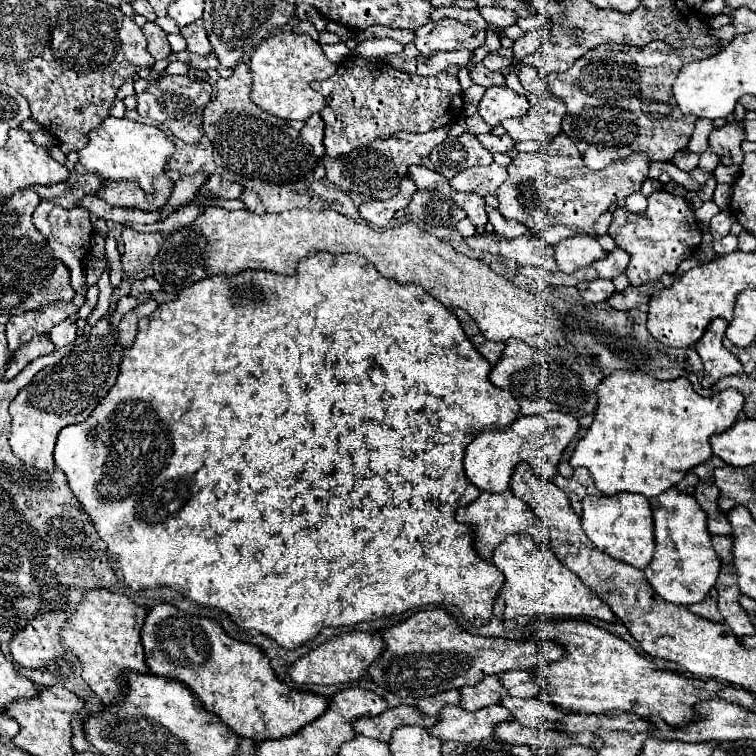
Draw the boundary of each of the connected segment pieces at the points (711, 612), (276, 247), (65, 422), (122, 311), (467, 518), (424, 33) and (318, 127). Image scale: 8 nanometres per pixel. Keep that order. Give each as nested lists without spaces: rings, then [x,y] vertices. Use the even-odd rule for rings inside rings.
[[[711,590],[711,592],[705,596],[703,602],[689,606],[689,610],[695,612],[695,614],[699,614],[701,618],[711,620],[711,622],[723,622],[723,618],[719,616],[719,610],[717,610],[717,592],[715,592],[715,590]]]
[[[209,206],[209,208],[205,208],[203,216],[195,220],[193,228],[199,234],[205,234],[209,240],[207,258],[203,260],[203,264],[207,264],[207,276],[215,276],[215,274],[229,274],[231,276],[231,274],[247,270],[247,268],[269,270],[275,274],[291,276],[297,272],[295,266],[299,264],[299,260],[309,258],[315,252],[331,252],[335,256],[355,252],[355,254],[363,256],[367,262],[375,264],[375,268],[385,278],[391,278],[399,284],[419,284],[425,288],[427,294],[431,294],[435,300],[439,300],[445,308],[467,310],[487,340],[505,342],[509,338],[517,338],[517,340],[527,342],[529,346],[535,346],[541,350],[541,348],[549,348],[549,346],[563,346],[565,338],[573,334],[563,324],[563,320],[557,318],[557,310],[551,304],[537,300],[531,290],[515,288],[515,284],[511,284],[509,280],[503,280],[503,276],[499,276],[497,272],[491,272],[491,266],[487,266],[483,260],[473,260],[473,258],[457,252],[451,244],[447,244],[431,234],[425,234],[413,222],[407,222],[407,224],[401,224],[395,228],[387,228],[387,230],[373,230],[371,226],[357,224],[351,218],[347,218],[339,212],[333,212],[333,210],[289,210],[289,212],[281,212],[281,214],[255,214],[249,210],[225,210],[225,208]]]
[[[113,332],[101,338],[79,336],[71,352],[55,366],[41,370],[11,402],[11,434],[9,446],[25,464],[43,472],[53,472],[53,448],[57,434],[75,422],[83,422],[103,400],[119,374],[123,348],[113,340]]]
[[[123,296],[123,298],[119,298],[119,304],[117,304],[117,310],[113,312],[113,318],[111,318],[111,324],[113,324],[113,328],[119,324],[119,320],[129,312],[129,310],[133,310],[135,306],[139,306],[139,304],[143,304],[143,300],[139,300],[139,298],[131,298],[131,300],[127,300],[127,296]]]
[[[507,490],[503,494],[491,494],[481,492],[481,496],[467,508],[457,510],[457,520],[465,522],[473,528],[473,540],[475,540],[475,552],[489,560],[493,556],[493,550],[505,540],[509,534],[529,534],[539,548],[549,548],[549,530],[545,524],[532,512],[528,505],[519,500]]]
[[[451,18],[427,22],[415,30],[413,44],[423,56],[431,56],[439,50],[477,50],[485,44],[485,30],[475,30]]]
[[[319,114],[311,116],[305,122],[305,128],[301,130],[301,136],[313,146],[315,156],[325,156],[325,146],[323,146],[323,130],[325,130],[325,122]]]

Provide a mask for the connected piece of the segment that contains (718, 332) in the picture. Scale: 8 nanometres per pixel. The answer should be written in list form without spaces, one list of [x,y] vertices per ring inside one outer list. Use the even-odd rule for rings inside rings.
[[[723,318],[711,320],[705,334],[695,342],[695,350],[699,352],[699,356],[705,364],[705,376],[703,376],[703,386],[705,388],[713,386],[723,376],[743,372],[741,362],[721,344],[727,324],[729,322],[723,320]]]

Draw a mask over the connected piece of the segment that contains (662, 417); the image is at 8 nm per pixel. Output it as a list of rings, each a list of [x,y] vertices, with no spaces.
[[[619,370],[619,372],[613,372],[613,374],[609,374],[607,378],[603,378],[603,380],[599,382],[599,386],[597,386],[597,408],[595,408],[593,424],[589,426],[587,434],[579,440],[579,444],[577,444],[577,448],[575,448],[575,452],[573,452],[571,460],[569,460],[569,464],[571,464],[573,468],[579,468],[579,466],[587,468],[587,470],[591,472],[593,480],[595,480],[595,486],[597,486],[603,494],[615,496],[617,492],[635,492],[635,494],[643,494],[643,496],[651,498],[651,496],[657,496],[657,494],[665,492],[667,488],[675,486],[675,484],[685,476],[687,470],[691,470],[693,466],[705,462],[705,460],[713,454],[713,452],[711,452],[711,446],[709,446],[709,436],[719,434],[719,432],[725,432],[725,430],[737,420],[737,414],[739,414],[741,410],[743,410],[743,396],[741,396],[741,392],[735,392],[735,388],[727,388],[727,390],[723,390],[723,392],[711,396],[711,398],[703,398],[703,396],[699,396],[699,394],[693,390],[693,386],[691,386],[691,382],[689,382],[687,378],[675,378],[675,380],[663,382],[663,380],[657,380],[657,378],[653,378],[653,376],[649,376],[649,374],[643,374],[643,372]]]

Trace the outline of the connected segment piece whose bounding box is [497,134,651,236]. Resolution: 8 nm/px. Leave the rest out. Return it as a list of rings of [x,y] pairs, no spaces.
[[[559,134],[555,136],[551,142],[545,144],[543,150],[539,152],[529,152],[529,154],[517,154],[511,164],[507,166],[507,174],[509,178],[499,186],[497,190],[497,200],[499,200],[499,212],[507,218],[507,220],[517,220],[523,226],[527,226],[527,230],[531,234],[537,234],[549,226],[571,226],[581,230],[587,236],[595,236],[595,224],[597,218],[609,210],[609,206],[619,200],[619,198],[627,198],[629,194],[641,190],[643,182],[649,178],[649,156],[645,152],[635,152],[623,160],[615,160],[613,168],[605,168],[601,172],[595,172],[591,168],[585,166],[579,150],[575,148],[575,144],[565,136]]]

